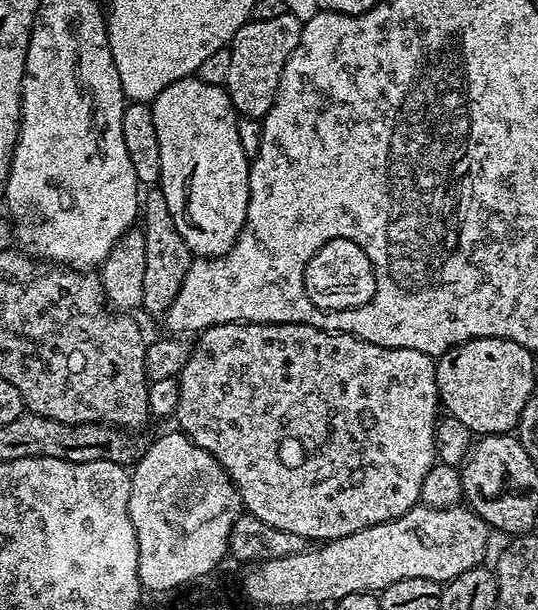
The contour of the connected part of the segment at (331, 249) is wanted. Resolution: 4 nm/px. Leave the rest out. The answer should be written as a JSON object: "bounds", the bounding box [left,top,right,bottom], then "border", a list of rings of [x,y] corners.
{"bounds":[304,237,375,310],"border":[[[337,237],[329,240],[324,247],[320,247],[305,265],[304,285],[305,293],[313,305],[321,310],[355,309],[370,302],[375,294],[375,269],[359,244]]]}

